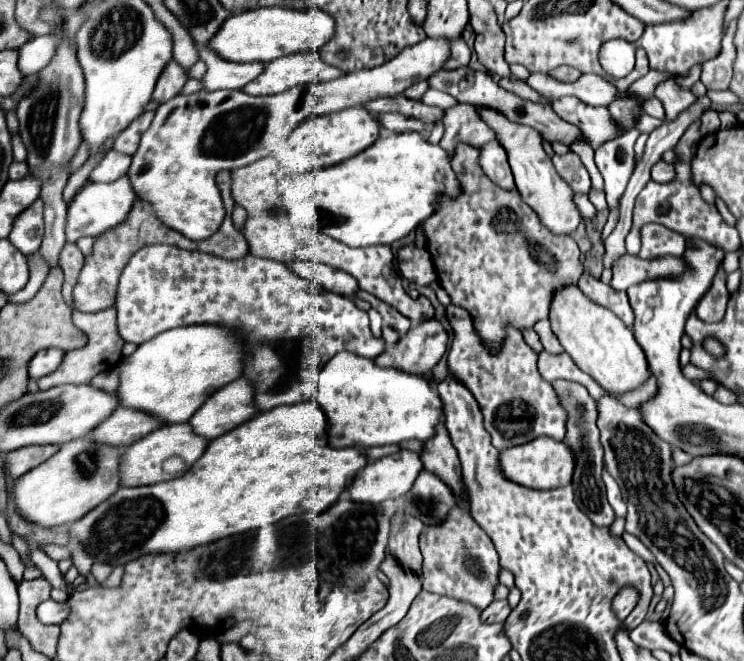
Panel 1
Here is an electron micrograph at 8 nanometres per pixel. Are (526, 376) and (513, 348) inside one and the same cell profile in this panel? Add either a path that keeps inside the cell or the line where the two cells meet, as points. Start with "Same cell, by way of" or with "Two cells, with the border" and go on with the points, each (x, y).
Same cell, by way of (520, 377)

